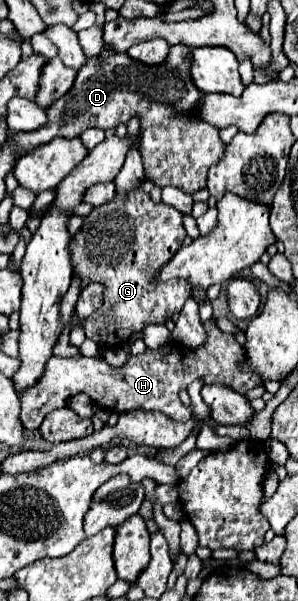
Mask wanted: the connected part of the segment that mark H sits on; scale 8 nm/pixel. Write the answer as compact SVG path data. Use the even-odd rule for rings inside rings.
M208 320L204 324L204 330L208 332L208 340L198 350L190 350L180 346L178 342L168 342L166 346L158 350L146 350L144 354L130 356L128 362L120 368L108 366L102 358L58 358L54 356L46 364L46 372L42 376L42 382L38 382L34 388L28 388L26 394L20 396L22 412L20 420L24 430L38 430L44 416L56 408L64 408L66 400L74 396L76 392L88 394L98 406L114 410L114 412L128 412L128 410L152 410L162 412L170 420L186 422L190 420L188 408L180 402L178 392L186 388L192 380L204 378L206 384L224 384L234 388L236 392L244 394L250 388L258 386L260 380L254 374L242 372L238 368L238 362L242 360L242 346L234 340L232 334L224 334L216 328L214 320Z

